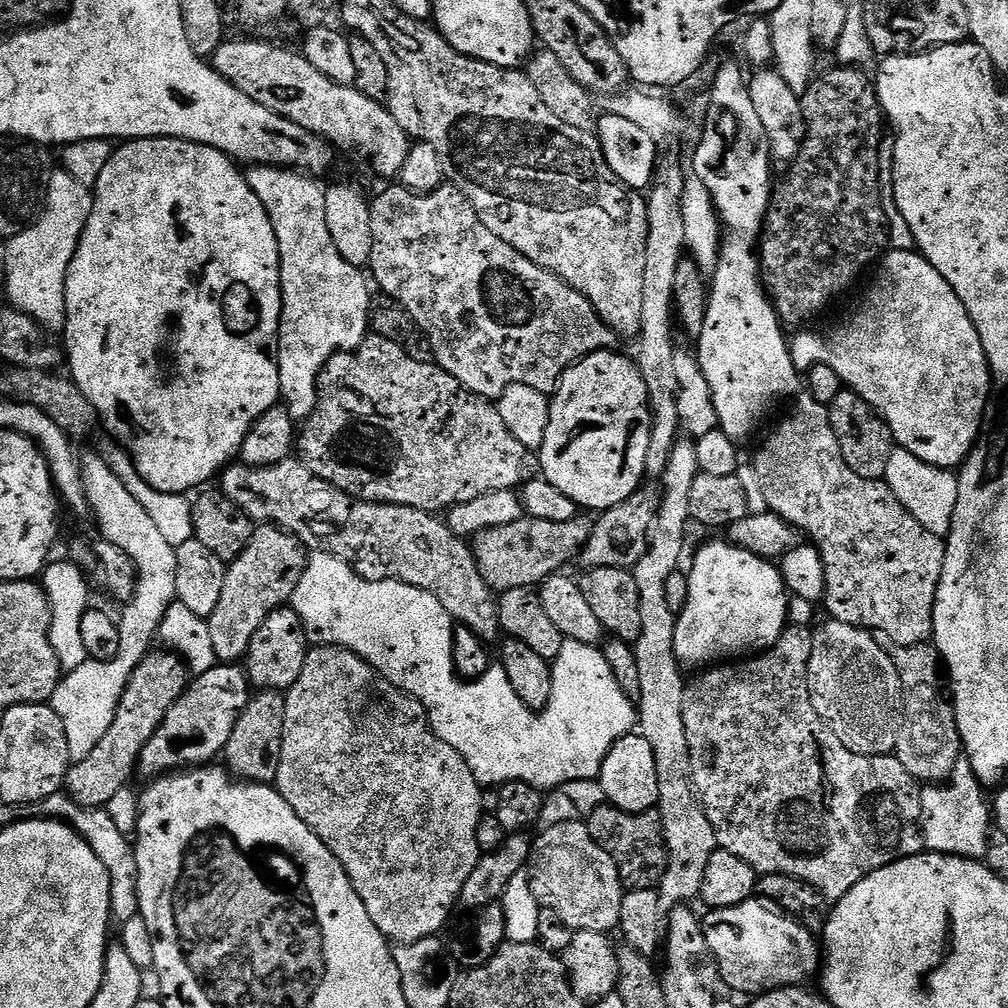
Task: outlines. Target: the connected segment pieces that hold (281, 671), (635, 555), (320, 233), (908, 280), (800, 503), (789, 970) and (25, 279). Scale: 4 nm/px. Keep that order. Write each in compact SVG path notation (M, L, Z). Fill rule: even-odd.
M291 606L274 610L266 622L258 627L248 652L242 659L242 667L248 676L251 687L256 690L287 690L298 682L298 674L302 674L302 666L308 657L310 641L302 626L302 618Z
M641 487L640 491L635 492L626 502L608 508L595 517L590 542L578 557L579 563L584 563L585 569L602 566L635 569L642 554L646 554L648 539L652 537L652 525L656 523L656 511L660 509L661 493L648 487Z
M271 164L252 166L246 172L250 190L258 194L258 202L266 206L266 214L270 214L270 226L274 226L274 234L278 238L278 254L280 255L280 293L282 294L282 314L280 315L280 361L278 362L278 378L280 379L280 398L283 407L288 409L290 418L297 422L303 422L310 418L313 409L316 408L316 380L320 371L324 369L324 363L336 352L351 352L360 345L364 337L369 335L368 314L374 303L374 296L368 293L370 280L361 269L354 267L342 254L338 254L338 246L334 246L334 238L330 238L330 226L326 226L326 188L320 185L319 179L305 174L294 168L281 168Z
M889 250L875 272L876 281L849 320L829 332L800 330L796 337L791 337L794 366L797 372L806 374L816 364L828 364L845 389L858 393L884 419L899 447L935 468L959 469L980 437L984 412L992 395L992 371L982 350L982 338L978 338L966 306L962 306L962 298L954 294L950 282L919 251Z
M807 394L797 395L794 403L792 413L765 438L752 464L756 484L764 495L763 507L790 522L807 539L809 536L811 547L820 551L826 570L822 608L831 619L867 628L902 646L929 643L933 639L934 598L942 578L945 541L930 534L883 480L867 480L846 466L825 405Z
M760 898L729 908L713 908L703 917L706 946L720 966L723 987L745 992L748 998L779 988L794 988L808 982L822 968L822 948L817 937L794 917Z
M63 170L53 171L48 183L46 203L39 213L38 219L29 224L24 231L7 241L8 249L4 252L4 284L8 287L7 303L34 318L41 328L52 334L63 333L66 322L66 274L70 270L70 262L78 250L78 242L86 230L86 222L92 213L93 189L82 186L75 178Z

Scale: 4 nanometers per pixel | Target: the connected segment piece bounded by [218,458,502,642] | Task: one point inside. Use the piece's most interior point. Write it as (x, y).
(379, 541)

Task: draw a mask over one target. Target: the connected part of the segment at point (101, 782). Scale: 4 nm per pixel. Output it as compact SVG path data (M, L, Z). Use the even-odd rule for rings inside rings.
M171 650L156 651L149 651L144 661L130 674L126 690L122 690L114 722L110 722L110 730L102 734L98 746L94 746L86 758L75 761L69 767L63 791L74 803L82 807L104 808L120 788L129 787L128 779L132 772L134 776L137 771L142 746L154 738L154 730L158 730L167 711L178 702L188 687L190 673L187 663Z

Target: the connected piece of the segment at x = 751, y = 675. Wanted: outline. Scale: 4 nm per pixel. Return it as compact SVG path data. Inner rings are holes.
M793 623L785 627L778 642L766 652L753 655L751 658L741 659L739 662L728 662L723 666L712 666L696 681L689 683L684 689L684 709L682 718L686 726L686 742L690 750L692 763L692 786L696 789L698 803L703 808L706 818L716 835L716 846L721 852L734 854L734 858L742 858L757 874L786 874L806 882L818 889L829 902L840 900L862 878L874 874L874 870L882 870L882 866L890 866L907 856L918 856L924 848L922 835L922 817L920 815L921 785L898 762L895 754L886 756L863 756L854 754L838 742L834 730L814 710L814 702L810 698L808 689L808 667L812 653L813 629L803 628Z

